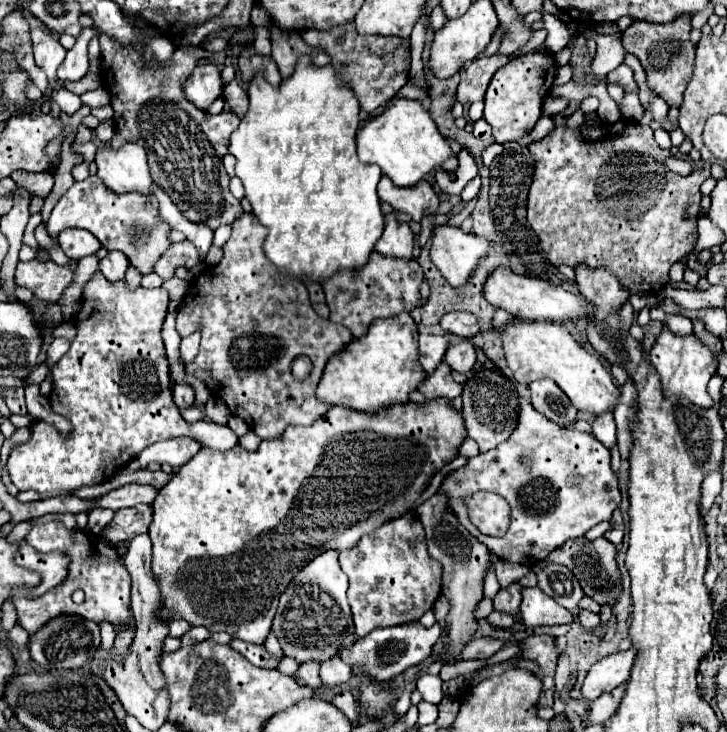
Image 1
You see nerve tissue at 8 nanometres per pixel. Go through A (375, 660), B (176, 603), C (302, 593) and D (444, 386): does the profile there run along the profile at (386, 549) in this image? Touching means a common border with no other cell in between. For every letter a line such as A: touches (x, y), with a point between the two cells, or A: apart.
A: touches (387, 627)
B: touches (375, 529)
C: touches (346, 595)
D: apart

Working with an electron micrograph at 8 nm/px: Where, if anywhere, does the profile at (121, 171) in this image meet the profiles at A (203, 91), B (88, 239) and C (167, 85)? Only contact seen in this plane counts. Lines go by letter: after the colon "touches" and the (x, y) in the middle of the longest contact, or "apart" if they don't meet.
A: apart
B: apart
C: touches (145, 154)

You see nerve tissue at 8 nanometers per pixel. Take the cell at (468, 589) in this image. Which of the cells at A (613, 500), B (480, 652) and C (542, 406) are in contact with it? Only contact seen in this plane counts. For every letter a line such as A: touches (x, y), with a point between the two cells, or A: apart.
A: touches (461, 523)
B: touches (463, 647)
C: apart

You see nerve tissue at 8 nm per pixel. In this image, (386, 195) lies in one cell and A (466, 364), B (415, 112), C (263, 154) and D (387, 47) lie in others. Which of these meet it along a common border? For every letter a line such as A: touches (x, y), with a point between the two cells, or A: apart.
A: apart
B: touches (401, 186)
C: touches (376, 189)
D: apart

